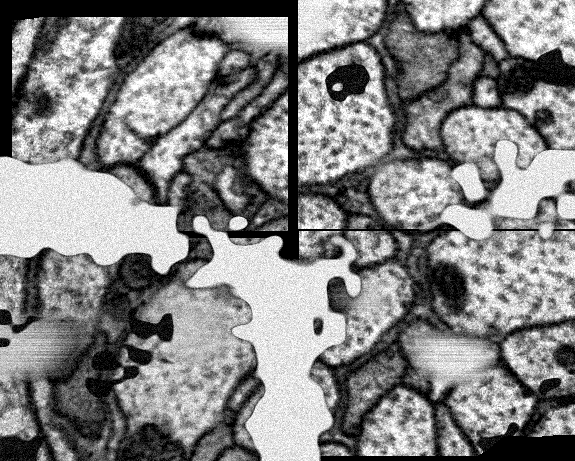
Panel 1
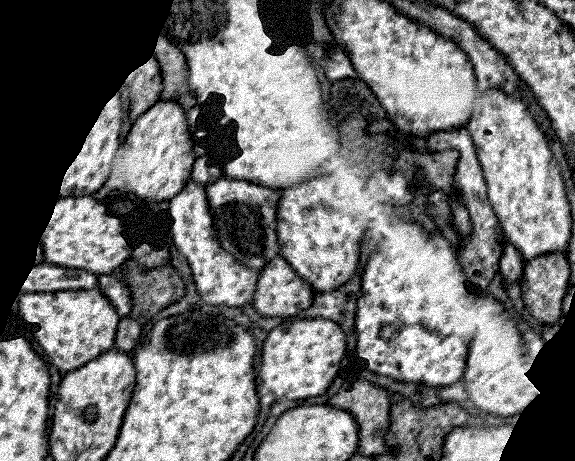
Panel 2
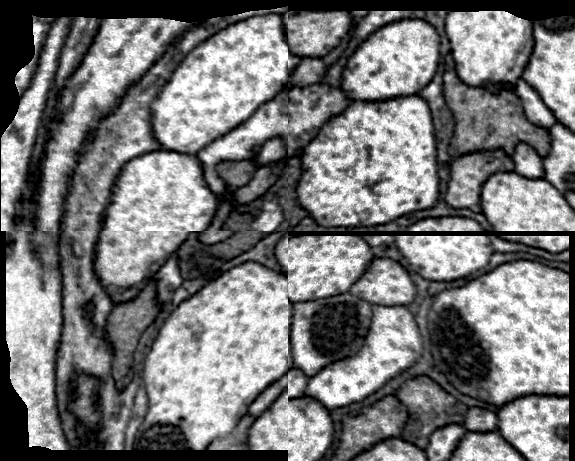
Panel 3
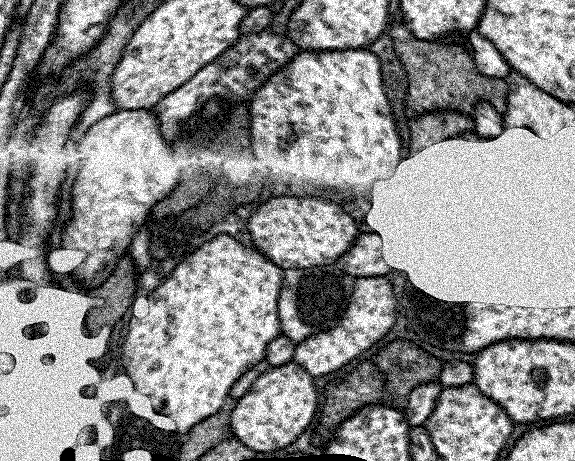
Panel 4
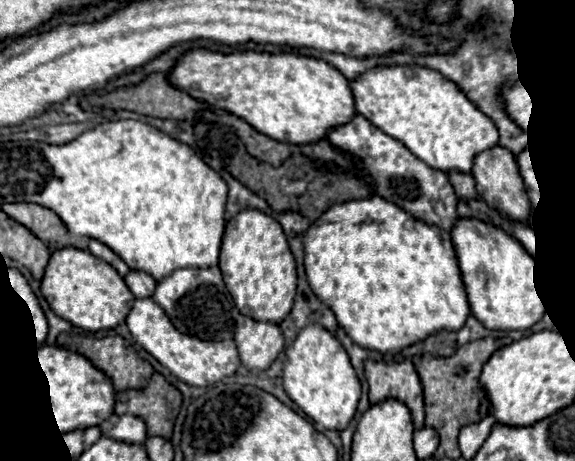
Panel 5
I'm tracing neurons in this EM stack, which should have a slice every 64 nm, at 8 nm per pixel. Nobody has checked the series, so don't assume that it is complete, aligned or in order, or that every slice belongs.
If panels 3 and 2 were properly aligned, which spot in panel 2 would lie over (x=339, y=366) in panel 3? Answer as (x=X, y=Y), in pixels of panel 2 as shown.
(x=203, y=220)

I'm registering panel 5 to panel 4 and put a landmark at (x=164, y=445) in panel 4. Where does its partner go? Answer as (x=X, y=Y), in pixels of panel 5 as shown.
(x=25, y=187)

